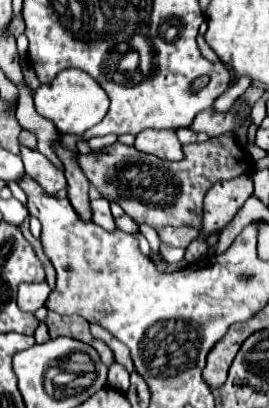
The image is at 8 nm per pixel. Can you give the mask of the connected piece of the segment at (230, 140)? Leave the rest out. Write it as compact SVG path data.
M221 134L201 144L187 144L183 150L185 160L165 162L117 142L103 152L79 154L77 164L103 198L117 202L135 222L149 226L151 216L201 216L203 198L215 182L247 174L253 166L245 148L231 134Z

